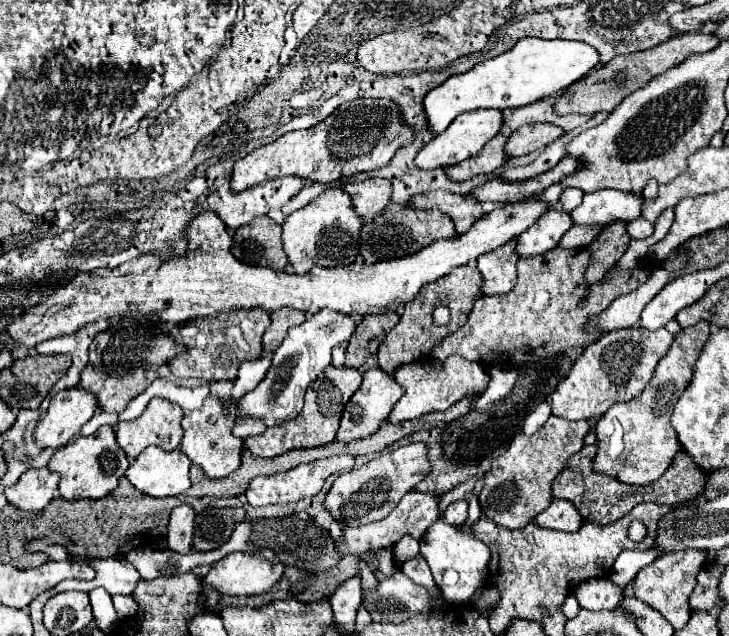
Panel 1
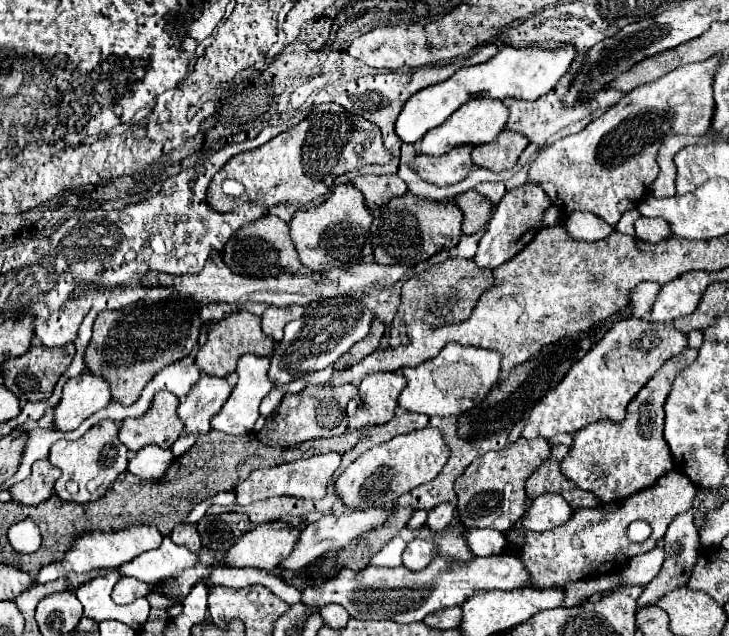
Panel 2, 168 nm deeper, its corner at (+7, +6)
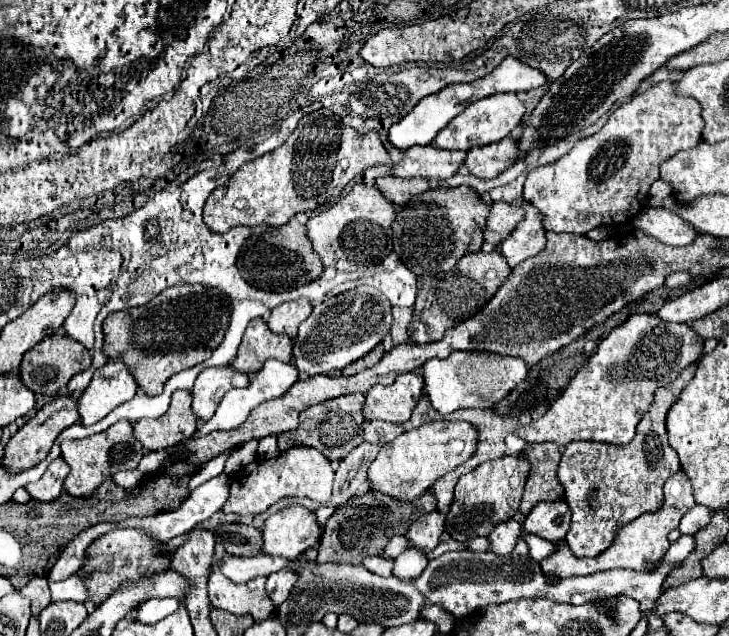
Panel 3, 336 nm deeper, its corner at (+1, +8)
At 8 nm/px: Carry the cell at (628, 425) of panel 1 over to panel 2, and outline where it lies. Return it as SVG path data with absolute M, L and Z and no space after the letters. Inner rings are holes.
M687 346L681 354L661 366L661 370L639 390L627 406L625 420L611 422L609 418L597 420L575 434L571 452L561 462L563 474L583 490L593 490L605 504L623 500L641 492L657 482L663 474L673 470L673 456L663 438L663 406L673 386L675 376L697 358L697 350Z

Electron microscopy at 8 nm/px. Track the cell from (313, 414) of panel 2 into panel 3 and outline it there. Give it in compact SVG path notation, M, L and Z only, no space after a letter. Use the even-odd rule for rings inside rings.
M363 394L355 396L339 396L335 400L327 400L323 404L307 408L307 412L301 412L299 416L299 428L295 432L279 436L279 450L285 452L293 446L313 446L319 452L323 452L331 462L343 460L353 448L357 448L363 442Z

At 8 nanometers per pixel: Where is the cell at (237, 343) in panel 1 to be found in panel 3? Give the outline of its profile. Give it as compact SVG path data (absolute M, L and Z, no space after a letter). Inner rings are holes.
M261 318L251 320L231 366L243 374L251 374L259 372L269 358L289 362L293 358L293 340L287 334L271 332Z

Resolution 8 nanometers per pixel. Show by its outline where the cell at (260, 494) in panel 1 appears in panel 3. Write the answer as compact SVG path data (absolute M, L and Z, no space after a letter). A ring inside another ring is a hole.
M295 446L275 460L255 460L237 474L231 476L231 486L229 486L229 498L225 506L221 508L225 514L239 514L239 516L257 516L265 512L269 506L279 502L281 498L287 496L299 496L299 498L309 498L325 504L331 498L331 488L333 488L333 468L331 462L315 448L307 446Z

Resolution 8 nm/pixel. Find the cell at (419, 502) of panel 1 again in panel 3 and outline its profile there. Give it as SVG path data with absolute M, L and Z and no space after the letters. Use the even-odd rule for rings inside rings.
M275 572L267 576L265 588L267 588L267 596L271 598L273 606L281 606L287 600L293 584L295 584L295 576L291 576L291 572Z

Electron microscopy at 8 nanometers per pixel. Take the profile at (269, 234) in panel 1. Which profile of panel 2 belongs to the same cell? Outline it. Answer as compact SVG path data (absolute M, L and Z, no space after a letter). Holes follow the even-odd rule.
M265 214L255 222L249 222L247 226L241 226L231 240L223 248L223 260L225 264L239 274L249 276L273 276L273 274L297 274L301 270L301 262L297 258L297 252L293 250L293 242L289 238L289 226L273 216Z

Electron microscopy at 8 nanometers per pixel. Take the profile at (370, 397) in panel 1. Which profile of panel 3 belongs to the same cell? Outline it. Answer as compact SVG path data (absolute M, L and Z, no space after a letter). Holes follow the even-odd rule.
M399 374L397 380L383 388L375 386L367 392L363 416L369 420L385 420L393 424L407 422L423 394L423 378L417 374Z

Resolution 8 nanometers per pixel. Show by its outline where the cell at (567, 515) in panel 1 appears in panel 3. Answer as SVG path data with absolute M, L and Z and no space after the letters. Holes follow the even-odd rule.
M565 500L539 502L525 518L523 530L527 534L541 536L555 544L567 536L569 522L571 522L571 510L567 508Z

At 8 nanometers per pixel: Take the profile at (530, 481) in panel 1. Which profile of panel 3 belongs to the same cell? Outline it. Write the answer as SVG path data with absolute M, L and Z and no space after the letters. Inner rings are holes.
M503 456L461 476L455 486L455 500L445 518L445 532L457 542L465 542L473 536L487 536L495 524L507 522L519 510L529 468L519 456Z

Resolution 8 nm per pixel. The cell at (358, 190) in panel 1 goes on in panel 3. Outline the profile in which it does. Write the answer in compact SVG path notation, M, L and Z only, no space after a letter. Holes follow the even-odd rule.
M383 176L383 178L377 178L375 184L395 204L407 204L413 196L429 190L429 182L425 178L405 180L405 178L395 178L395 176Z

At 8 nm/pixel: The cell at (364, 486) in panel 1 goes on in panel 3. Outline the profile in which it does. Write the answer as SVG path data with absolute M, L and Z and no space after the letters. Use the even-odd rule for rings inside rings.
M427 422L415 430L403 432L391 444L387 444L369 468L371 488L393 496L397 500L417 500L425 494L439 478L453 468L465 464L477 450L479 430L469 422Z

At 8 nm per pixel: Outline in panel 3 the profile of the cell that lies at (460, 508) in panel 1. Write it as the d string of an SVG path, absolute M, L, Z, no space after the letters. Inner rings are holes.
M431 512L427 516L421 516L415 524L411 524L411 528L405 534L409 546L425 554L431 552L439 544L439 536L443 534L443 520L445 514L441 512Z

